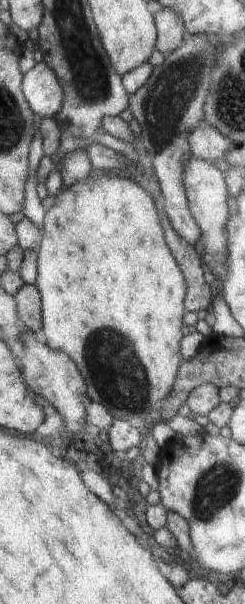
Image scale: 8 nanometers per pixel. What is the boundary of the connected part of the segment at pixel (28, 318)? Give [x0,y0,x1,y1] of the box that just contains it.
[16,284,44,332]

